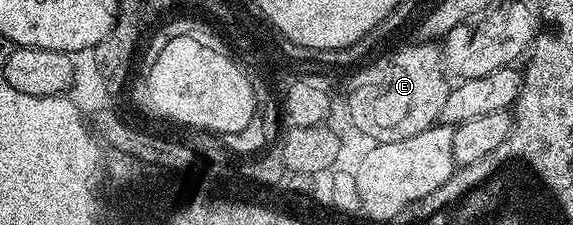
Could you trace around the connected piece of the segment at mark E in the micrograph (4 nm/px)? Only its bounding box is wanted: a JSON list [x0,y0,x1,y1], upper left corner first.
[346,43,452,145]

